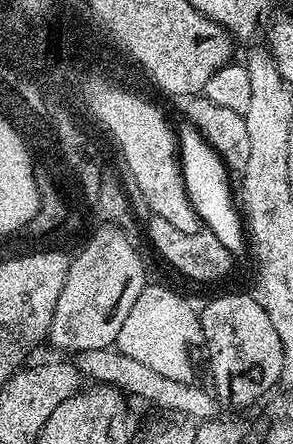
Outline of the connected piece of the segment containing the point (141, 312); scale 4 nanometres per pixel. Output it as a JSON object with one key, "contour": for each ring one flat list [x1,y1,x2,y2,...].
{"contour":[[149,284,139,296,139,300,131,304,131,312,127,312,123,328,119,328,115,346,127,356,131,356,131,360,139,360,139,364,167,376,167,380,193,382,195,371,189,349,201,337,199,314,196,309,193,311,192,304,165,286]]}

